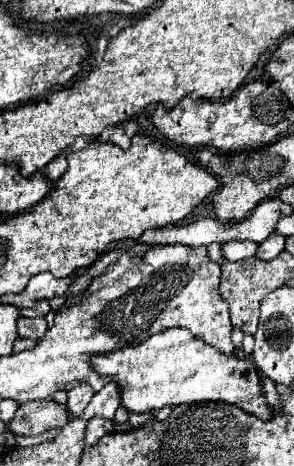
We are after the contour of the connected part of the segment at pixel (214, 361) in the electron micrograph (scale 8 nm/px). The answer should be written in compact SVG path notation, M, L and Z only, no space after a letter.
M164 329L136 347L92 355L90 365L100 377L118 385L120 405L126 407L128 413L154 413L166 405L196 401L224 401L258 419L270 419L272 415L262 399L256 369L234 355L228 357L214 347L204 345L200 339L192 337L192 333L188 335L186 329Z

